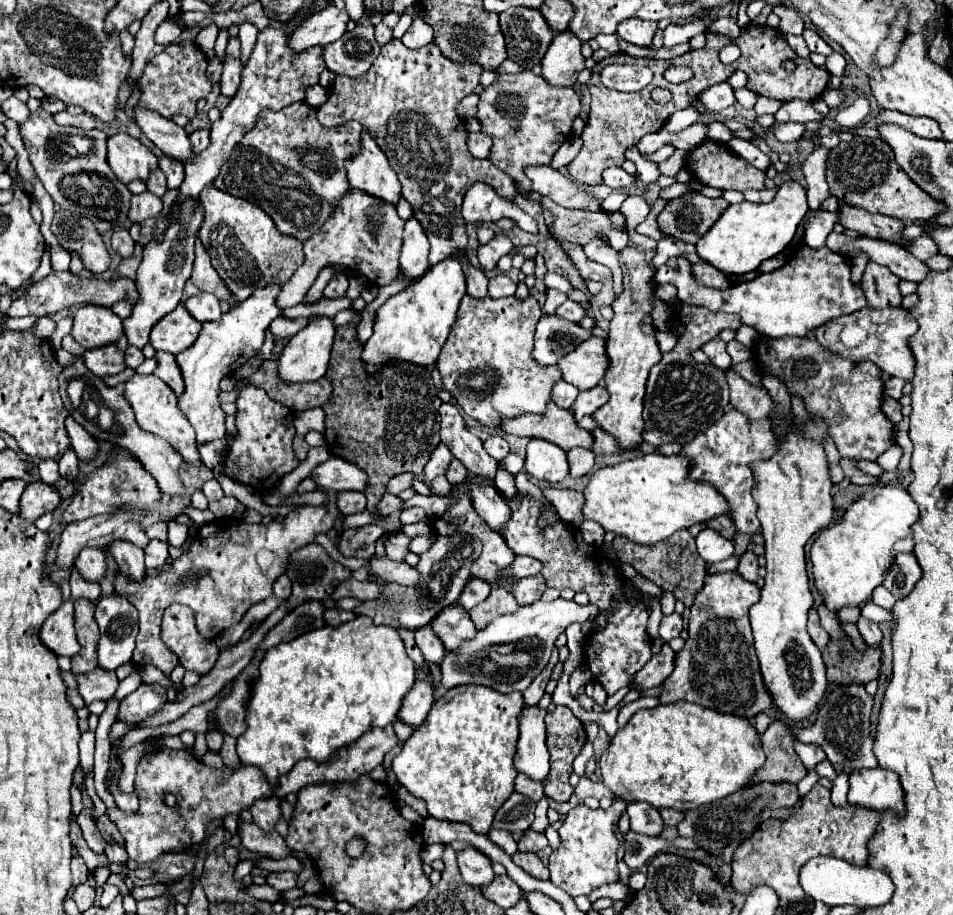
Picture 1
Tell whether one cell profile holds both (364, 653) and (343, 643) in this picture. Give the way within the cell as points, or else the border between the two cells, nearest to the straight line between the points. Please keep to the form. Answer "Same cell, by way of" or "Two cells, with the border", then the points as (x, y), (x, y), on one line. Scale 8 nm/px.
Same cell, by way of (354, 649)

